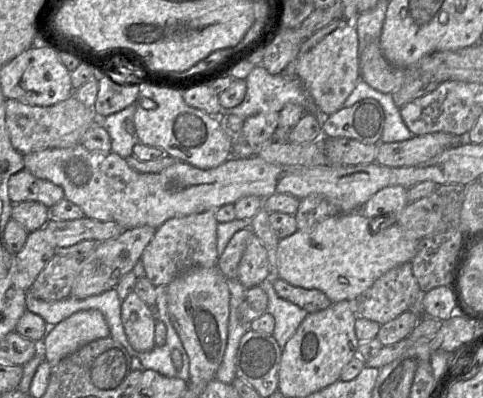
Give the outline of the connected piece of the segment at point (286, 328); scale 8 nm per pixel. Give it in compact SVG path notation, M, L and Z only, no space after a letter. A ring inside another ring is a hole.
M268 276L260 283L259 287L268 296L267 313L275 318L275 328L271 335L283 350L288 340L309 313L292 302L279 297L273 288L271 277Z

